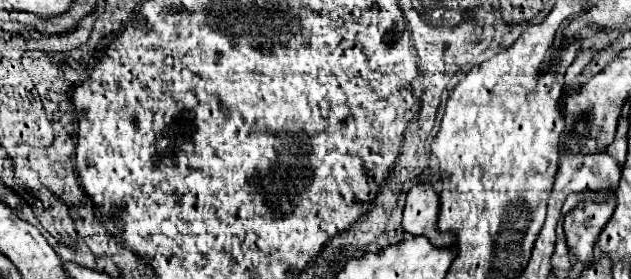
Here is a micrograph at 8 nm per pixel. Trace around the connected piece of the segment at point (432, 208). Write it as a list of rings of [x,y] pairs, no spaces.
[[[415,184],[407,194],[403,212],[403,228],[413,236],[427,236],[433,246],[445,248],[455,244],[453,232],[437,232],[439,192],[431,184]]]

